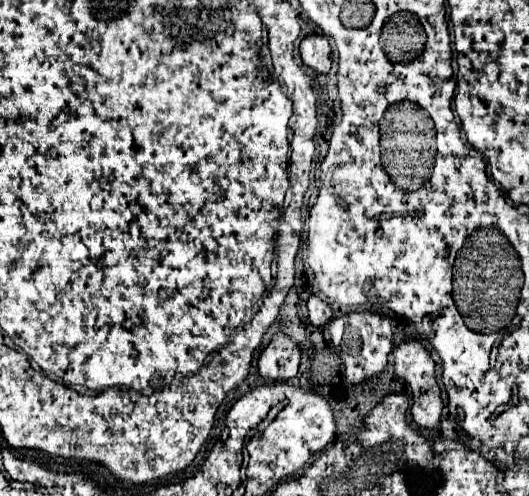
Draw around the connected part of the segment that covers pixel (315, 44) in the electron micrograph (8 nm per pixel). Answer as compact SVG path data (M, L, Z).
M308 34L302 42L300 42L300 56L302 62L310 68L314 68L320 74L328 74L332 60L330 60L332 48L326 36L320 34Z

